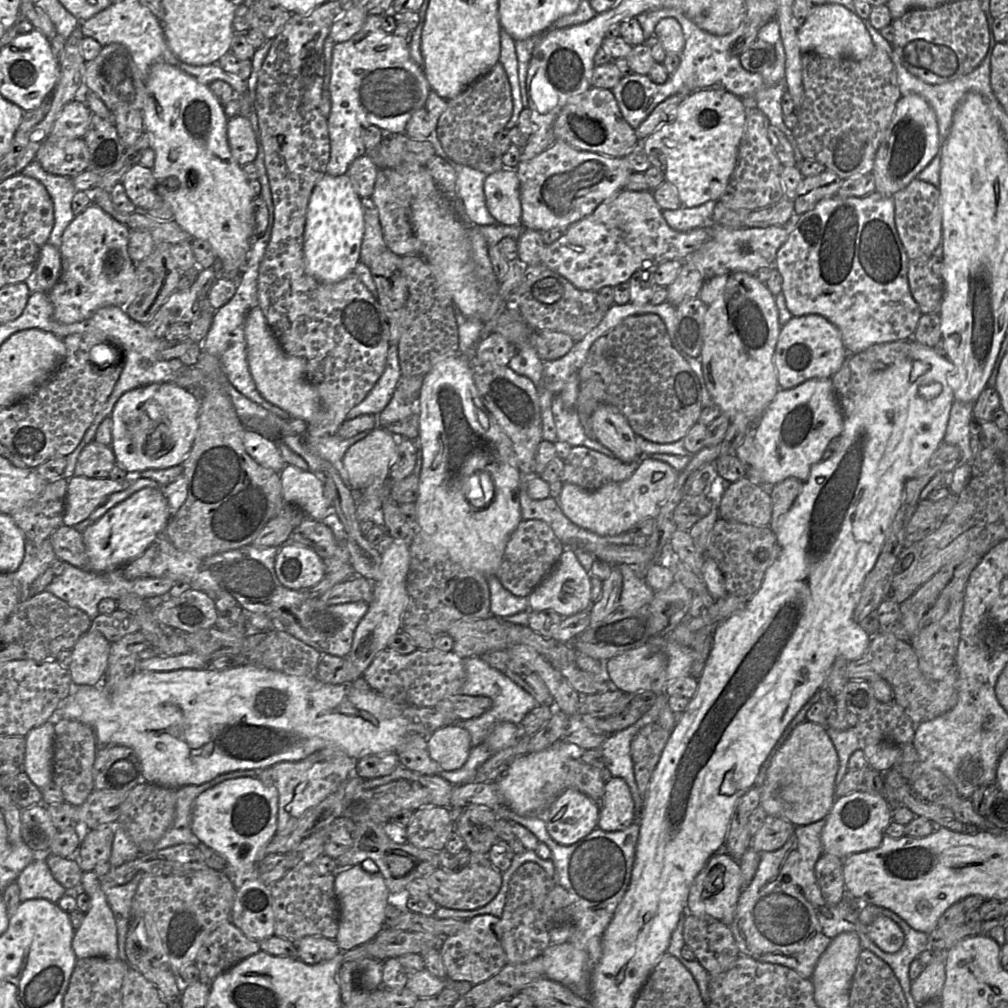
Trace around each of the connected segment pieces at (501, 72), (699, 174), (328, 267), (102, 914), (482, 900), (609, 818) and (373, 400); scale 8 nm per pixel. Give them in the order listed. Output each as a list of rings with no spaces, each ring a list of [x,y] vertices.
[[[498,61],[485,75],[470,84],[456,97],[447,100],[447,107],[441,114],[437,124],[438,140],[448,157],[456,163],[479,170],[486,175],[501,170],[504,166],[502,155],[494,146],[495,136],[505,128],[512,116],[513,100],[511,86],[503,65]]]
[[[701,89],[692,92],[675,113],[642,143],[652,166],[659,168],[665,181],[677,189],[683,207],[718,201],[734,171],[744,133],[747,108],[729,91]]]
[[[326,173],[315,185],[306,212],[303,243],[306,273],[324,283],[335,283],[348,277],[360,262],[363,235],[364,217],[361,200],[349,176],[330,176]]]
[[[94,871],[84,872],[80,885],[90,898],[90,908],[73,936],[72,949],[77,959],[118,959],[116,921],[99,876]]]
[[[471,853],[470,860],[464,868],[448,871],[438,867],[426,877],[426,880],[429,896],[438,906],[475,910],[488,904],[497,895],[502,883],[502,872],[492,864],[487,854]]]
[[[612,776],[605,784],[598,827],[607,832],[626,829],[635,820],[635,806],[630,788],[620,777]]]
[[[389,346],[385,369],[367,396],[346,415],[351,420],[363,414],[378,416],[390,402],[401,379],[398,346]]]

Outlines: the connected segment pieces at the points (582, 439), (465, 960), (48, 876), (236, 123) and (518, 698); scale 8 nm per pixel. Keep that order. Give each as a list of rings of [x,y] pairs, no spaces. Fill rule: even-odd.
[[[559,394],[555,395],[553,398],[552,414],[557,440],[567,442],[572,447],[584,446],[610,458],[616,458],[612,451],[601,445],[597,440],[587,437],[579,421],[577,411],[567,408]]]
[[[477,915],[466,920],[464,927],[457,933],[444,937],[439,951],[448,979],[476,985],[486,981],[507,965],[505,951],[495,931],[498,922],[497,916]]]
[[[40,858],[22,870],[17,884],[20,889],[20,902],[41,898],[57,903],[66,891],[66,888],[55,880],[46,861]]]
[[[235,116],[228,119],[227,138],[230,150],[241,166],[253,163],[257,156],[257,144],[247,117]]]
[[[471,656],[464,659],[466,681],[461,689],[461,694],[470,696],[485,696],[492,701],[492,707],[478,717],[447,724],[460,726],[466,729],[471,737],[471,749],[484,742],[492,728],[500,722],[512,722],[519,725],[525,715],[539,704],[533,696],[481,659],[479,656]]]

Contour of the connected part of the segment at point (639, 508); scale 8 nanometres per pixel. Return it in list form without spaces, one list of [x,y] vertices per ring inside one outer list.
[[[644,458],[638,461],[636,470],[628,479],[607,483],[597,490],[563,483],[557,503],[575,525],[600,536],[615,536],[629,531],[645,518],[654,519],[670,494],[678,473],[665,462]]]

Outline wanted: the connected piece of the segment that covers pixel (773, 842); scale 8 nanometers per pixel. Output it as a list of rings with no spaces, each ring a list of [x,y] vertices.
[[[767,815],[762,827],[751,837],[749,849],[769,852],[780,849],[795,830],[788,820]]]

